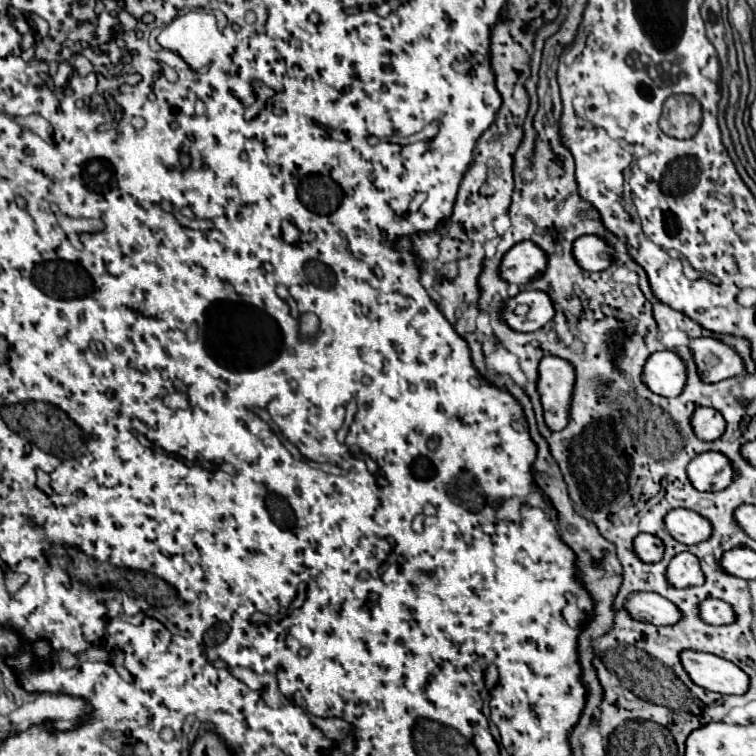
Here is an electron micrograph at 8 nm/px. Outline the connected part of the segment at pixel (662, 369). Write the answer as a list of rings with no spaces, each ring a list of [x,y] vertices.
[[[654,352],[644,366],[644,382],[660,396],[674,398],[686,386],[686,362],[678,352]]]

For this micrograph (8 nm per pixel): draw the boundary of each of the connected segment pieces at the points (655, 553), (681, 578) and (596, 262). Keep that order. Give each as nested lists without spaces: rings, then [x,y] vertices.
[[[638,534],[634,540],[634,552],[642,562],[660,562],[664,554],[664,546],[660,538],[652,534]]]
[[[680,552],[672,558],[666,570],[666,578],[676,588],[688,588],[688,586],[700,586],[706,578],[702,574],[702,566],[698,566],[698,558],[690,552]]]
[[[582,236],[574,242],[574,258],[576,262],[590,272],[600,272],[612,266],[614,248],[598,236]]]

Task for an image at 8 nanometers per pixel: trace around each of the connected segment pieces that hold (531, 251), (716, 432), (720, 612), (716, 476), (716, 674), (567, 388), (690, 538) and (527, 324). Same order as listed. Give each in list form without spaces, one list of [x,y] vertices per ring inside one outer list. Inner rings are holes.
[[[518,242],[510,248],[500,264],[500,276],[512,284],[528,284],[546,272],[546,254],[534,242]]]
[[[698,408],[692,418],[692,426],[698,438],[716,440],[726,432],[726,420],[714,408]]]
[[[710,598],[700,604],[700,616],[704,622],[714,624],[714,626],[730,624],[730,622],[734,622],[734,608],[728,602]]]
[[[702,452],[688,464],[688,478],[696,490],[716,492],[724,490],[734,480],[734,466],[726,454]]]
[[[684,650],[680,658],[688,676],[706,690],[720,694],[746,694],[750,688],[748,674],[724,658],[696,650]]]
[[[558,356],[540,360],[538,392],[550,430],[566,428],[570,420],[570,398],[574,396],[574,366]]]
[[[676,508],[668,512],[664,518],[664,524],[668,532],[682,544],[700,544],[712,536],[712,524],[708,518],[702,518],[700,514],[694,514],[692,510]]]
[[[524,290],[524,292],[518,292],[518,296],[510,298],[504,312],[502,312],[502,318],[506,320],[506,324],[518,332],[534,332],[534,330],[540,330],[542,326],[550,324],[550,320],[554,320],[556,316],[556,310],[554,310],[554,304],[550,300],[550,296],[542,290]],[[518,304],[528,304],[530,306],[530,312],[526,316],[518,316],[514,314],[514,308]]]

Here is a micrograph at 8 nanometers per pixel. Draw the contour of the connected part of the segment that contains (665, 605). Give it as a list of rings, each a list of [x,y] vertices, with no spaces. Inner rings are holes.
[[[634,592],[626,602],[626,608],[634,620],[650,622],[654,626],[674,626],[674,622],[682,620],[682,610],[654,592]]]

